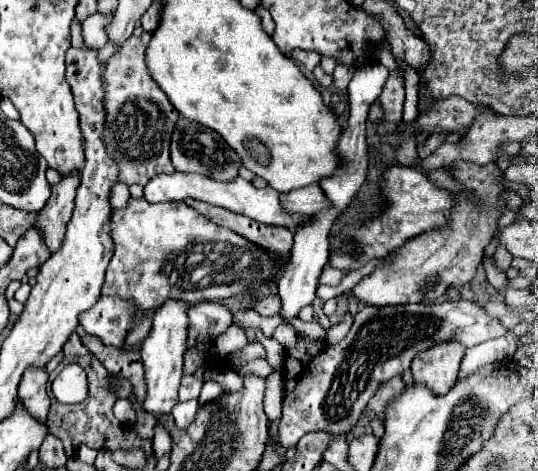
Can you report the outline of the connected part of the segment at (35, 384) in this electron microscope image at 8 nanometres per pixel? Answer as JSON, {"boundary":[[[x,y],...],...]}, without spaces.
{"boundary":[[[27,369],[19,383],[19,399],[23,401],[23,407],[39,421],[45,421],[49,411],[47,381],[47,369]]]}

